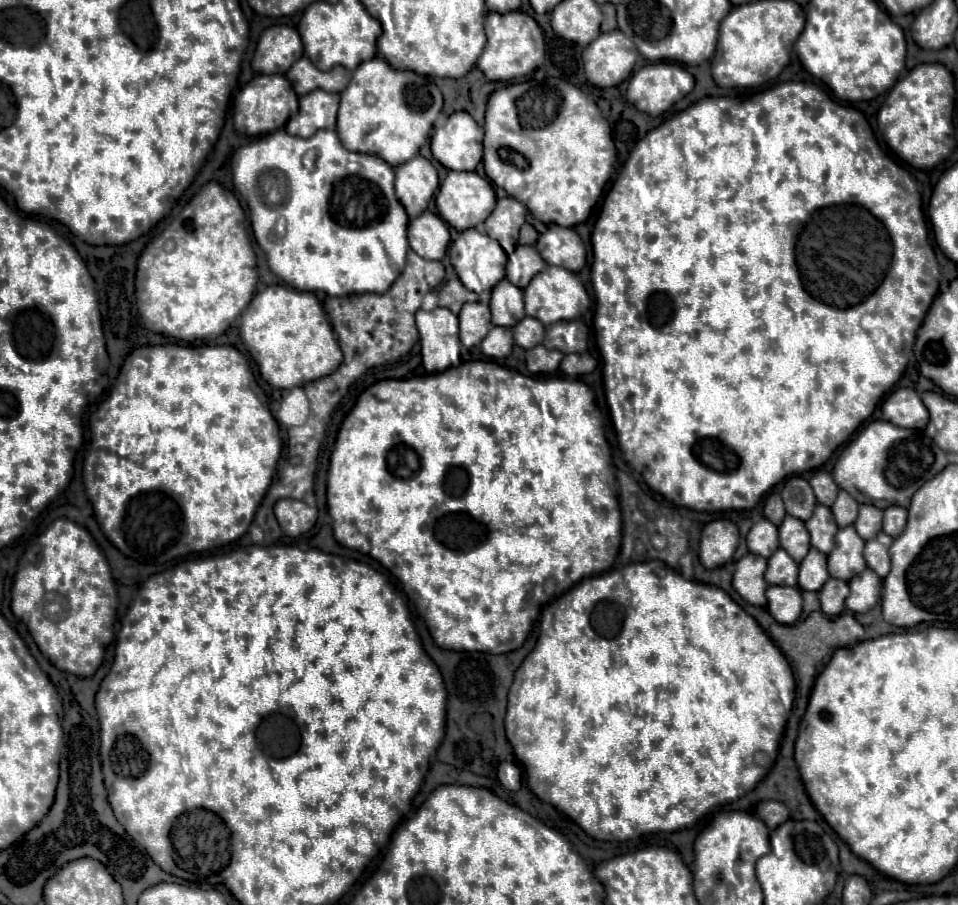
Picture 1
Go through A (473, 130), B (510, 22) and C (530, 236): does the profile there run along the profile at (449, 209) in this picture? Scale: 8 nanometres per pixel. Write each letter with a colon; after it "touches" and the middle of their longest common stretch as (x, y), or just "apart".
A: touches (461, 171)
B: apart
C: apart

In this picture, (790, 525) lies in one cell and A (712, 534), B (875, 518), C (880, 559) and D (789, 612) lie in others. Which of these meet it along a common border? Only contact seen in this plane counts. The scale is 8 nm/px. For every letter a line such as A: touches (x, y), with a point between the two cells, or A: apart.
A: apart
B: apart
C: apart
D: apart

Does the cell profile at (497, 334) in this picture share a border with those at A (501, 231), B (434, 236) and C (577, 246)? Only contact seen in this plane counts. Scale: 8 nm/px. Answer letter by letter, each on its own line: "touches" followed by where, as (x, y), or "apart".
A: apart
B: apart
C: apart

